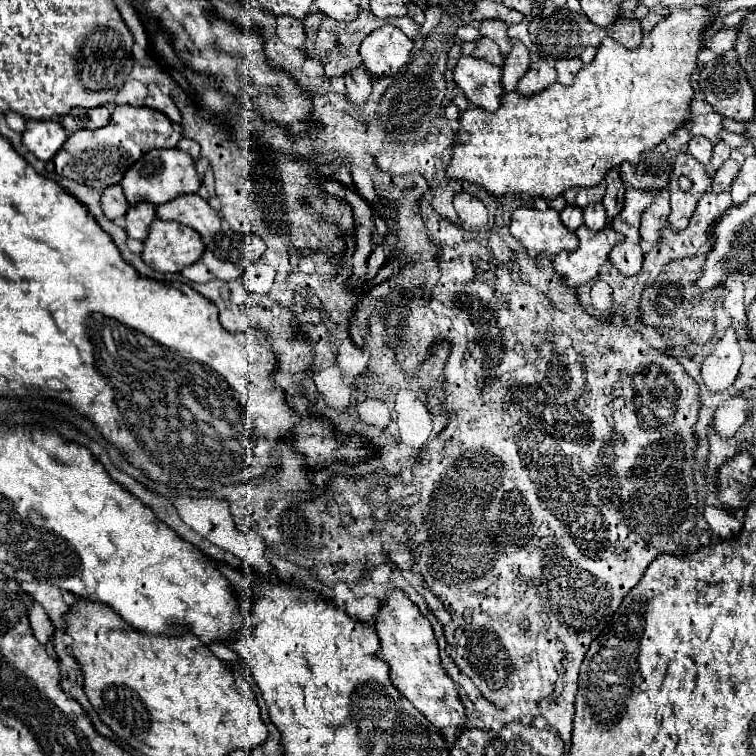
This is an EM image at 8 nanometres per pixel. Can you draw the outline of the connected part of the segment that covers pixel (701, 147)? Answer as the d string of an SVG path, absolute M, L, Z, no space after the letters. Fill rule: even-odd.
M693 136L689 140L689 146L687 146L687 152L693 154L693 158L697 158L705 166L711 160L711 150L713 150L713 142L707 140L705 136Z

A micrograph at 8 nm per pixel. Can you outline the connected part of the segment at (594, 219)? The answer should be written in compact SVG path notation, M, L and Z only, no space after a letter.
M593 204L593 206L587 206L583 210L583 216L585 216L585 226L591 230L591 232L599 232L607 226L607 218L605 218L605 208L603 204Z

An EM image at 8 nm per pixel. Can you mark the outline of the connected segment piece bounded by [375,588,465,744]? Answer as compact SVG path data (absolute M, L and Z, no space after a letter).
M395 588L375 612L375 630L381 640L379 658L389 664L391 682L395 688L401 690L401 694L445 734L449 744L453 744L457 738L455 734L465 724L465 708L459 700L457 684L447 676L439 662L439 648L431 622L419 612L419 608L401 588Z

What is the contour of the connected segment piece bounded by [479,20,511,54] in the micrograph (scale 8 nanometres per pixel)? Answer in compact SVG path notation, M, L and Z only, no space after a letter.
M481 20L481 26L479 26L479 32L487 38L491 38L503 54L507 54L511 50L511 42L509 42L509 36L507 36L507 24L501 22L501 20Z

